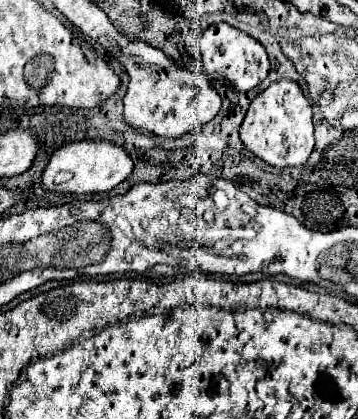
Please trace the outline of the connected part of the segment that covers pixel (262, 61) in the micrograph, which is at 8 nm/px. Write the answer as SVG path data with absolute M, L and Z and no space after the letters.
M214 23L210 25L202 37L198 39L198 47L204 55L204 67L206 67L206 73L214 79L214 81L220 81L228 87L234 87L242 93L254 89L256 85L260 85L268 71L270 71L270 61L268 61L268 53L266 49L262 47L260 41L256 41L254 37L242 33L240 29L228 25L228 23Z

